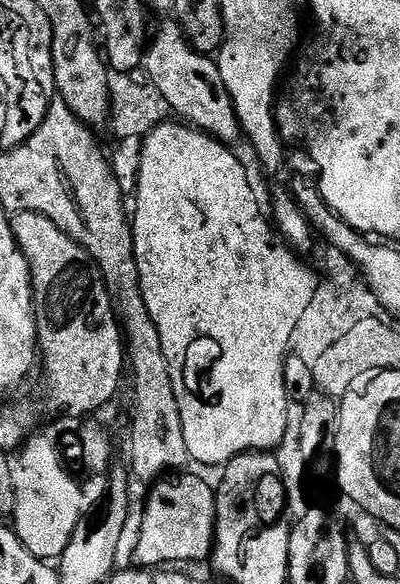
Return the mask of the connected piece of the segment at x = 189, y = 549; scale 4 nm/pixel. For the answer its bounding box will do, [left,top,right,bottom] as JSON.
[133,472,217,568]

